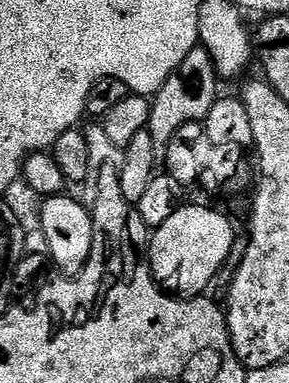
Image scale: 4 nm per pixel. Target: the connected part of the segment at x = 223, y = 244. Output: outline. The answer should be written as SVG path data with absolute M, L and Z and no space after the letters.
M203 205L178 206L174 213L159 228L152 230L147 243L148 265L155 281L161 289L178 293L183 298L202 296L214 282L214 278L226 263L235 243L235 231L232 223L221 213Z

